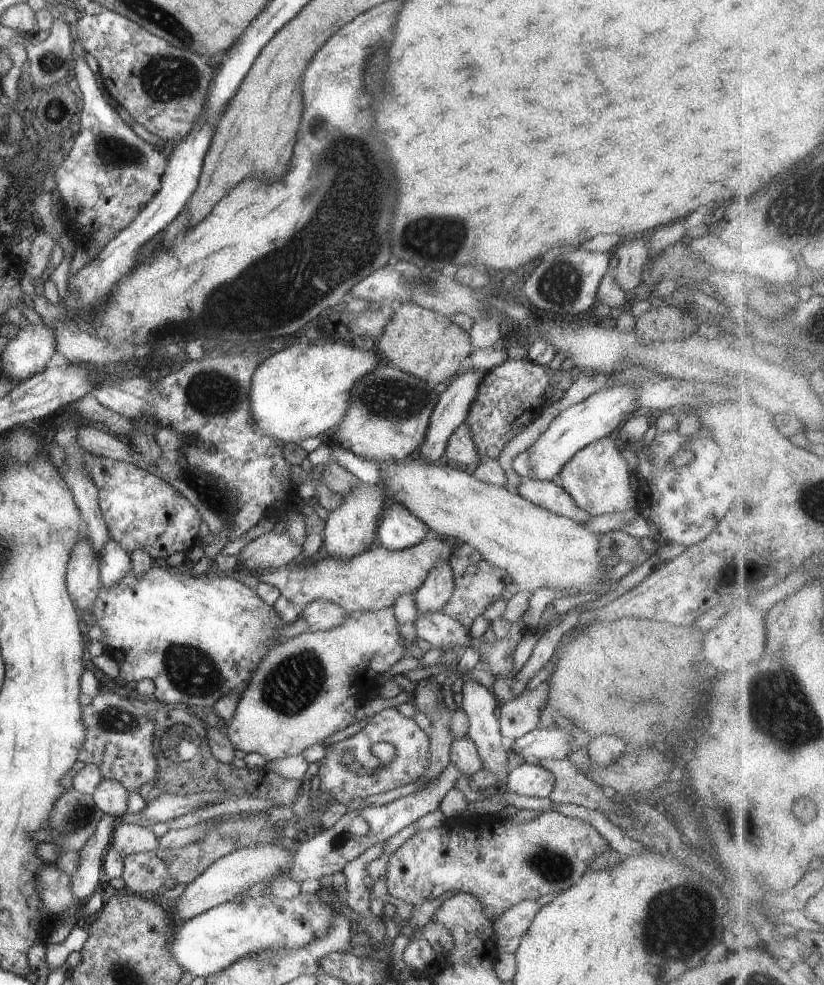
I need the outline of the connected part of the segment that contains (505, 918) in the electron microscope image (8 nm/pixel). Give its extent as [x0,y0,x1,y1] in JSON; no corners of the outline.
[493,900,542,939]

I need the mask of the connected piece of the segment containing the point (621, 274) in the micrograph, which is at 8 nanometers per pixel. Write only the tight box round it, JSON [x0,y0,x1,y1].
[615,236,649,299]

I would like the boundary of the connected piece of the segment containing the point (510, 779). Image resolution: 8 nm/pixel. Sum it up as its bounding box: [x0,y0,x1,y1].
[502,762,555,798]

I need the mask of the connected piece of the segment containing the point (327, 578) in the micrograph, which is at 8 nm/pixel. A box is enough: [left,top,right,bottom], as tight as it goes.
[262,536,454,613]

